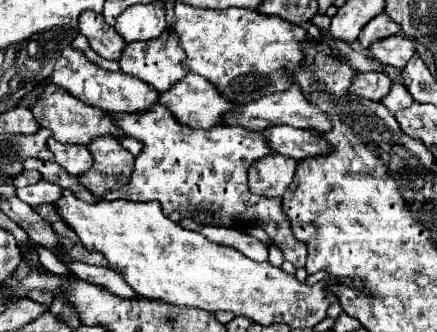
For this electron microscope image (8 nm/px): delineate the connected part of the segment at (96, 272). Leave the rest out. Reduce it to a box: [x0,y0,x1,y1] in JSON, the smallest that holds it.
[66,261,138,299]

